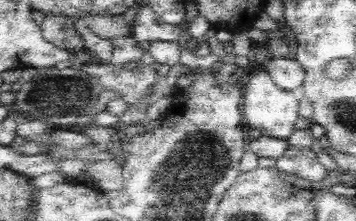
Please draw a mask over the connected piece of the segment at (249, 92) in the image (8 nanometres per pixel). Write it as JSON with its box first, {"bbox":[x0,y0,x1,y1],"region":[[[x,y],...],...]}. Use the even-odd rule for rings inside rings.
{"bbox":[241,66,303,139],"region":[[[258,66],[250,72],[243,74],[243,89],[241,110],[244,121],[258,129],[262,136],[269,138],[287,139],[287,137],[298,127],[299,103],[303,97],[301,86],[294,89],[282,89],[277,86],[264,66]]]}

